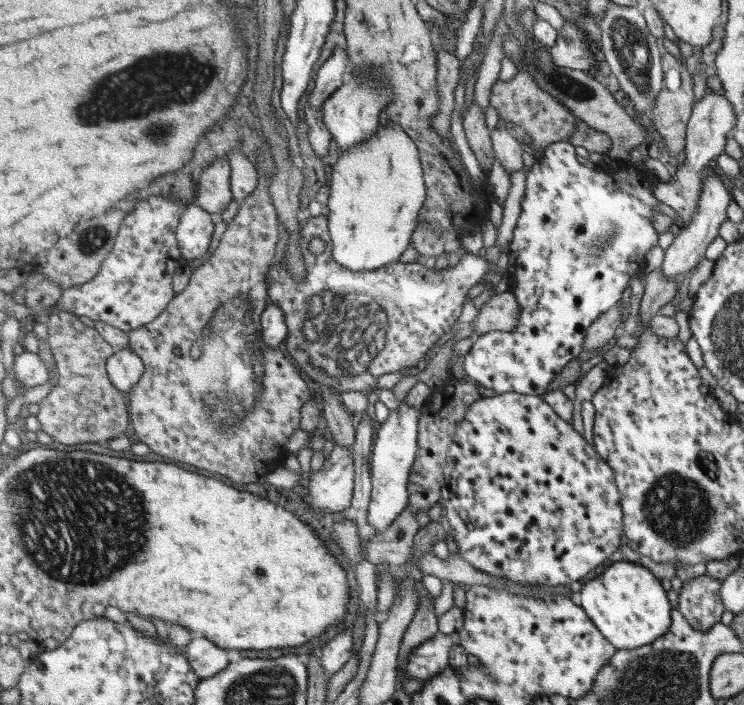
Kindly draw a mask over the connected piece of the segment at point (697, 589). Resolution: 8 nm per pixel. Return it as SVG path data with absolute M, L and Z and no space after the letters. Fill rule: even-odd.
M705 573L681 583L677 593L677 610L693 631L706 632L719 623L724 611L719 588L720 581Z

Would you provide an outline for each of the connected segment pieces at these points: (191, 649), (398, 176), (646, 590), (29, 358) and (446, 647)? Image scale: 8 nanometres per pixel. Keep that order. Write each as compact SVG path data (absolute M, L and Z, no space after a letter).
M203 636L193 637L185 650L200 681L216 676L232 664L229 650L219 647Z
M397 122L379 126L373 138L365 144L351 148L333 166L330 182L330 197L327 206L331 235L333 258L353 272L377 270L397 262L401 254L412 244L413 234L417 230L419 212L424 208L427 199L427 188L424 180L424 168L421 160L421 148L405 128Z
M624 560L613 561L613 564L604 566L593 578L582 583L580 605L615 650L653 644L659 637L667 635L671 623L671 607L665 590L647 568Z
M19 350L14 362L14 370L18 387L23 389L45 385L49 380L47 364L37 353Z
M439 632L428 643L422 645L411 657L406 667L408 679L417 678L427 681L437 677L450 666L451 652L458 641L458 636Z

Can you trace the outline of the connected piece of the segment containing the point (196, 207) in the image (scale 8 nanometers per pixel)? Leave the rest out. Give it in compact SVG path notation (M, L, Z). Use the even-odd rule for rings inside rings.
M196 201L182 207L183 214L176 234L183 256L188 262L193 258L205 258L215 232L216 216Z

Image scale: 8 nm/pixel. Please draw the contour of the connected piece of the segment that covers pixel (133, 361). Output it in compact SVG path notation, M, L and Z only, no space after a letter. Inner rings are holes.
M130 345L117 350L108 360L109 378L121 392L126 394L129 394L130 390L138 384L145 369L143 358Z

